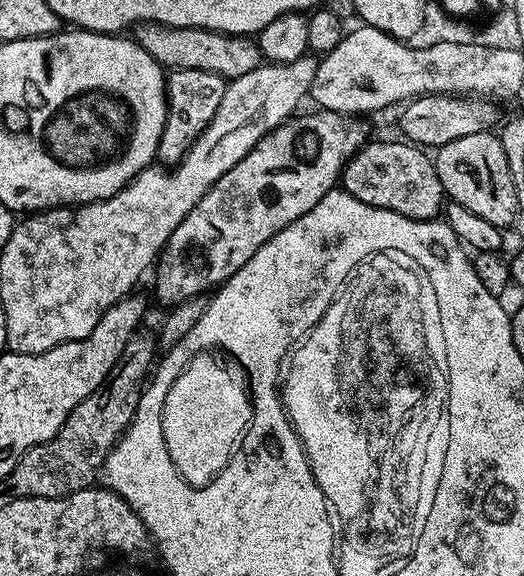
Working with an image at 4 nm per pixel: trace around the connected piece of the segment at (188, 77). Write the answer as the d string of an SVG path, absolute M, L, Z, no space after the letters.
M177 68L167 76L167 117L157 146L160 165L174 166L184 160L196 138L206 130L209 122L213 122L217 106L221 106L221 98L225 98L227 85L228 81L217 74L209 74L209 70Z

